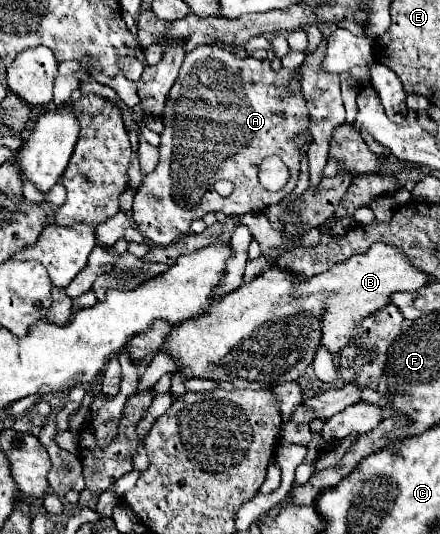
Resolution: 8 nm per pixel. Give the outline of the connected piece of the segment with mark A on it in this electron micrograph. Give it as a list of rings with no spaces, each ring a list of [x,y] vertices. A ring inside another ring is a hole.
[[[201,45],[185,55],[179,77],[169,91],[163,113],[163,133],[159,145],[159,163],[153,173],[143,179],[143,185],[135,193],[133,223],[155,245],[171,245],[179,235],[189,233],[193,219],[201,219],[205,213],[223,211],[225,215],[245,215],[253,211],[265,211],[269,205],[287,197],[299,179],[299,149],[295,147],[297,131],[309,127],[307,103],[301,93],[301,73],[279,69],[273,71],[267,59],[237,59],[229,51],[217,45]],[[267,157],[279,157],[291,171],[291,179],[285,189],[271,193],[265,191],[257,179],[259,165]],[[227,179],[235,185],[231,197],[223,199],[215,191],[215,181]]]

